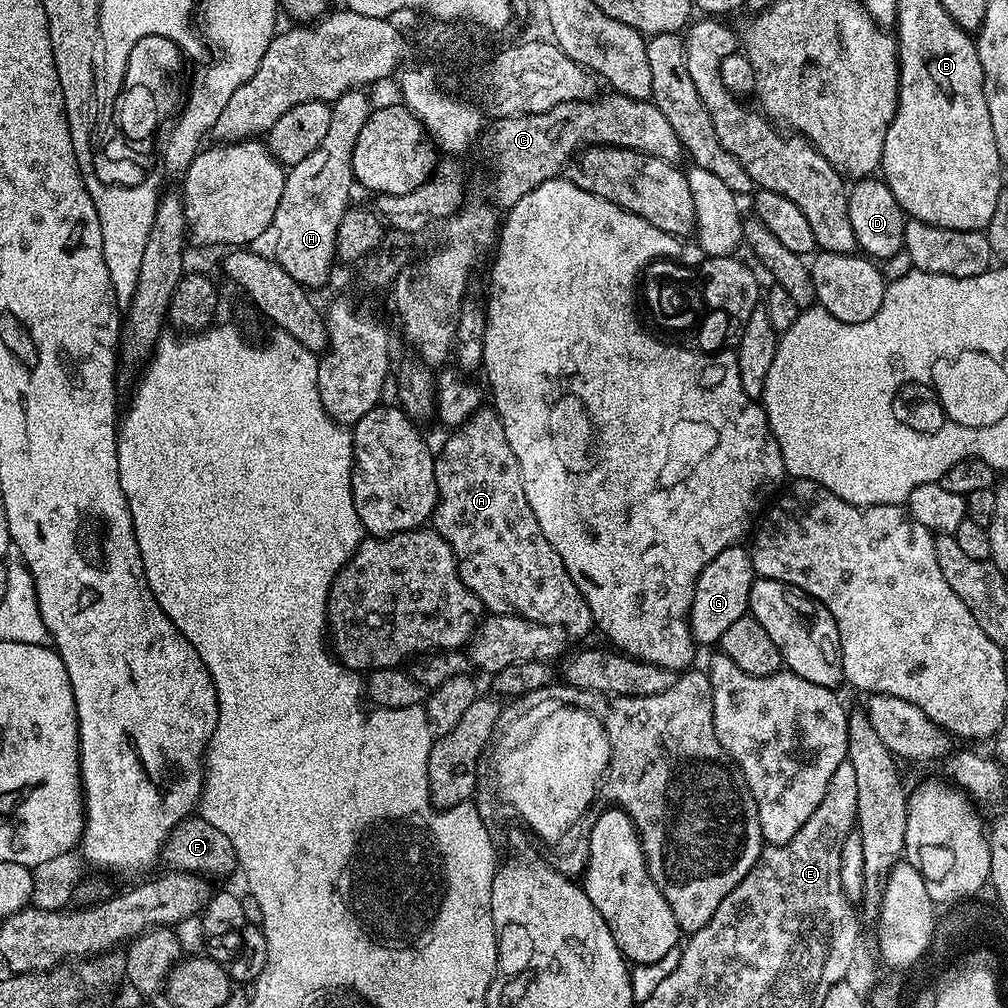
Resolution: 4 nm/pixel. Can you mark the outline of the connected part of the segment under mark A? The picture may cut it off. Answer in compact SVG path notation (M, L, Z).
M491 406L477 408L476 413L449 436L452 437L434 456L438 499L430 524L456 556L456 568L462 582L466 582L489 613L521 616L546 626L558 626L572 638L593 631L586 598L582 598L578 586L574 586L570 574L566 574L558 550L546 542L546 534L542 534L542 526L538 526L538 518L534 518L534 510L530 510L530 502L526 502L518 458L514 458L514 450L510 450L510 442L506 442L506 430L502 430L496 409Z

